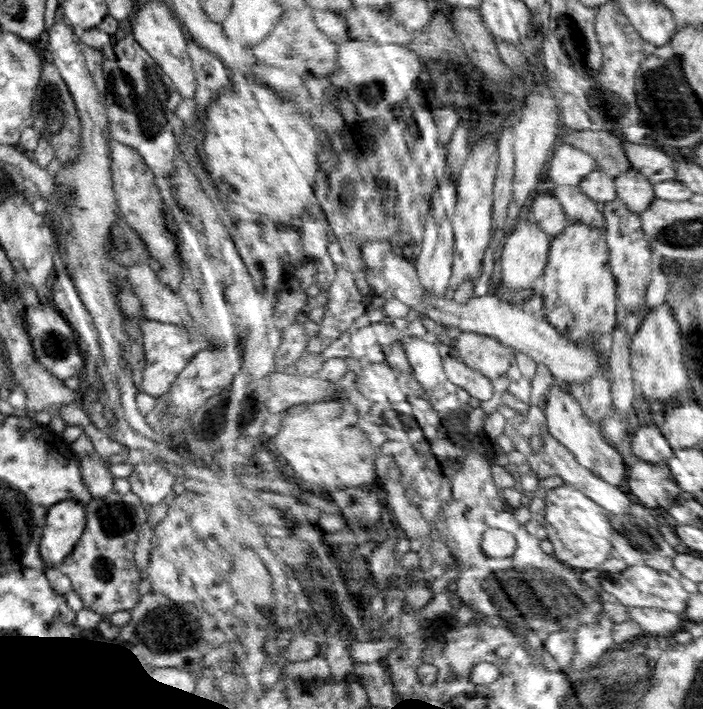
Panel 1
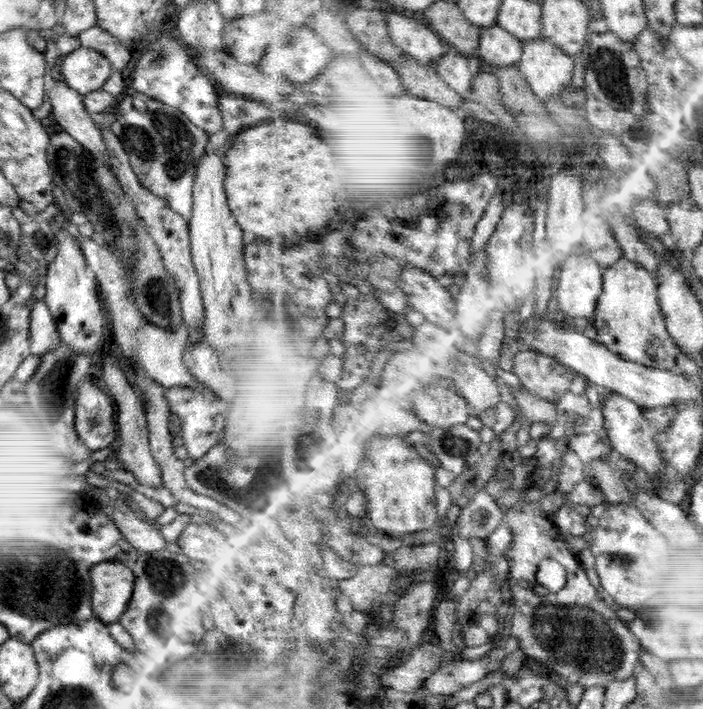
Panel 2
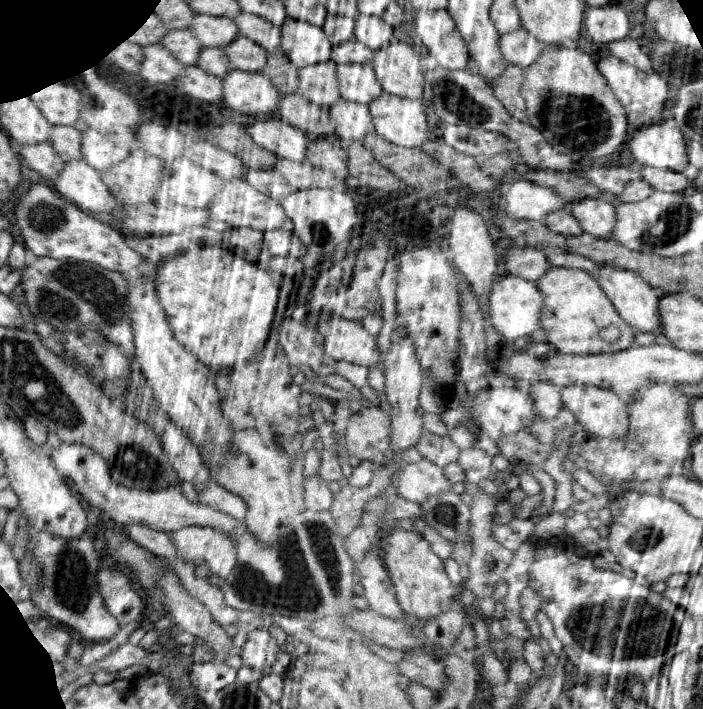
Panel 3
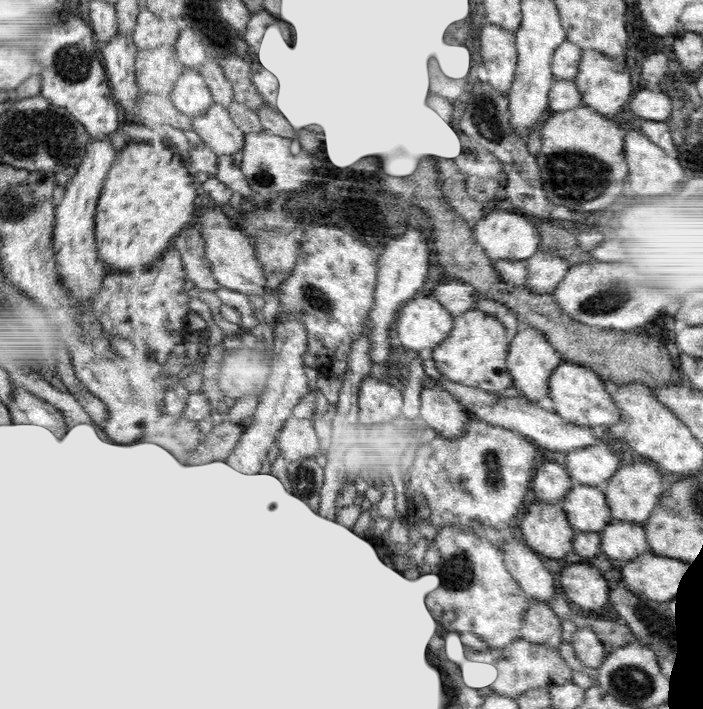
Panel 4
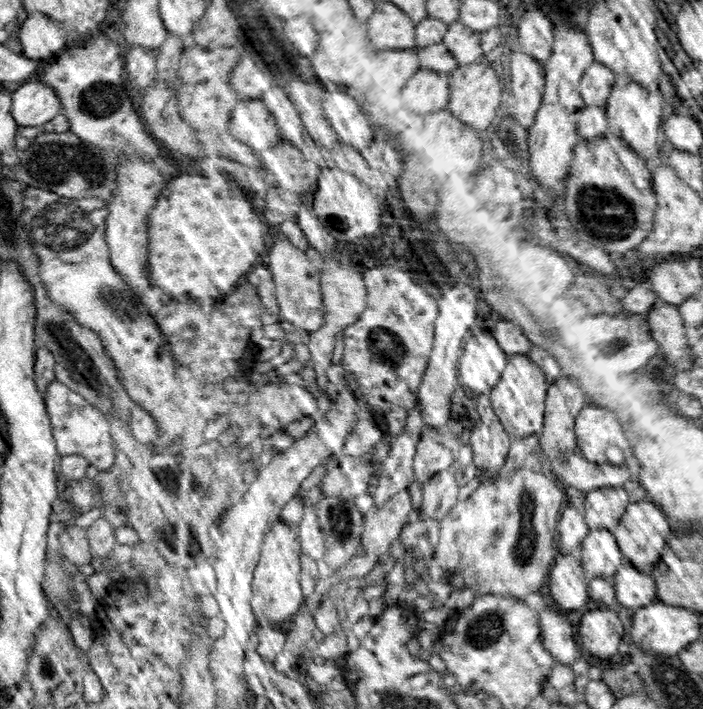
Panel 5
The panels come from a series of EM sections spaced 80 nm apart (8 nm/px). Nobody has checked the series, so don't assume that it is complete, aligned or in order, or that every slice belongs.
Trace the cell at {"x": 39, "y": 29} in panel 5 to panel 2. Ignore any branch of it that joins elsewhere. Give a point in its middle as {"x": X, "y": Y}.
{"x": 79, "y": 14}

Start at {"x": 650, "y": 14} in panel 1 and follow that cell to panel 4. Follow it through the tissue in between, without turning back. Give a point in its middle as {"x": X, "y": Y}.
{"x": 565, "y": 95}

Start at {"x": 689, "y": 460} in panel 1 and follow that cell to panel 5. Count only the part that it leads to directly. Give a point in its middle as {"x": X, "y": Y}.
{"x": 601, "y": 554}

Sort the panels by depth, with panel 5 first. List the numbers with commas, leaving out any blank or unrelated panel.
5, 4, 3, 2, 1

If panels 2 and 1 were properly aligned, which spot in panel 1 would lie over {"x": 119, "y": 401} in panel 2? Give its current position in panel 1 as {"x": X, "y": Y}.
{"x": 80, "y": 330}

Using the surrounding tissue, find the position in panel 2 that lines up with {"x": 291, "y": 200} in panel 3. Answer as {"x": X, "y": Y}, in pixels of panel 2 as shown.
{"x": 404, "y": 105}

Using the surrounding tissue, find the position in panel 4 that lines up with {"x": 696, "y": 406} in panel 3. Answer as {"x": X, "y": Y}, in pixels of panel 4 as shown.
{"x": 544, "y": 466}

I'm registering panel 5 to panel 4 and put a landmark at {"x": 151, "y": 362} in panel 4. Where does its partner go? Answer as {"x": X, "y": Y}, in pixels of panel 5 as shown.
{"x": 206, "y": 383}

